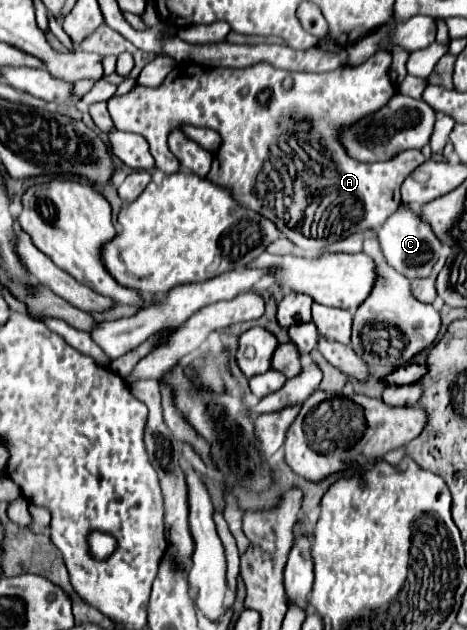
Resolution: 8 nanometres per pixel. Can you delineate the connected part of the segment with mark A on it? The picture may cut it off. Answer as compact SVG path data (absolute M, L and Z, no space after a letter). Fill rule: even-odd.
M388 25L348 47L346 65L330 71L330 75L280 71L266 61L242 69L214 67L196 75L170 71L158 87L136 85L132 91L112 97L108 111L117 130L138 133L150 143L156 169L162 169L166 175L176 173L180 167L168 149L168 131L192 125L220 133L226 147L220 147L214 155L208 179L232 189L240 205L272 219L282 235L298 249L318 253L324 245L346 239L358 231L378 229L398 209L402 181L426 161L420 149L408 149L390 161L360 163L350 159L340 141L344 129L350 129L360 119L382 109L382 105L394 97L396 85L407 75L406 61L410 52L380 49L380 39L386 37L384 31L388 31L386 27ZM282 173L286 173L288 179L296 175L304 183L304 187L300 187L304 191L286 193L284 187L296 185L294 181L286 181ZM316 187L326 189L326 193L320 195L312 191Z

